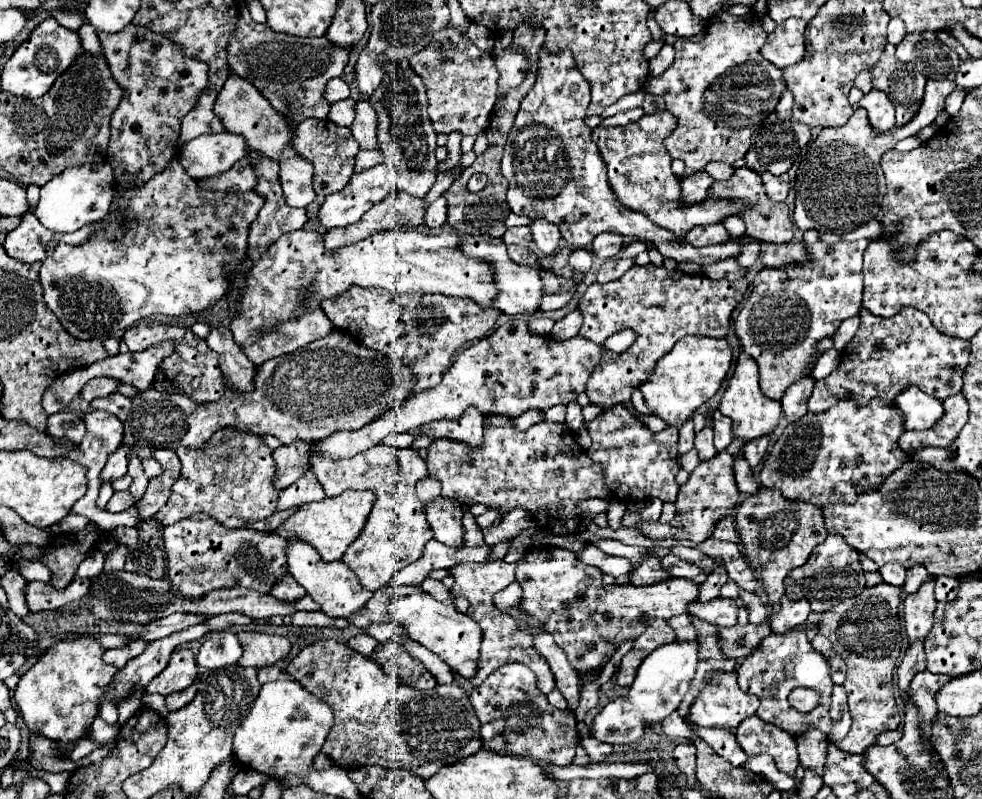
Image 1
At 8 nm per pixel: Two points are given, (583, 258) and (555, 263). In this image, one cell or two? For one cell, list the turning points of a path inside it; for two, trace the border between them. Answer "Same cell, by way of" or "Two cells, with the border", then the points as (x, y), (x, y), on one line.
Two cells, with the border (573, 279), (573, 270), (572, 267), (569, 267), (568, 258), (575, 252), (575, 249)

